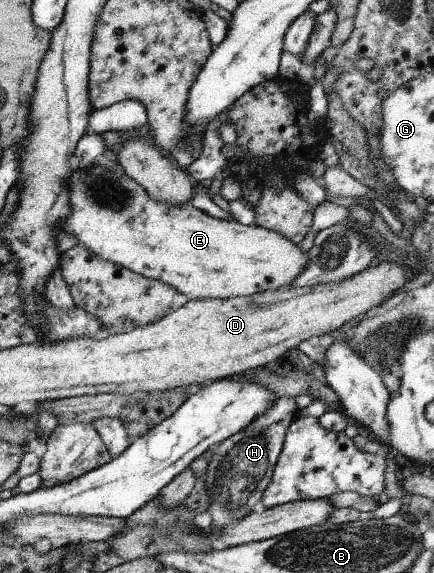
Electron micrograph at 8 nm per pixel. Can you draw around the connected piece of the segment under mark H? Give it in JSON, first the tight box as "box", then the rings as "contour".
{"box":[204,396,297,527],"contour":[[[276,396],[272,405],[262,415],[252,419],[252,423],[247,423],[244,429],[240,429],[238,433],[227,437],[213,448],[214,455],[208,461],[204,473],[204,487],[208,496],[208,509],[206,511],[210,515],[211,525],[221,527],[234,522],[236,519],[248,515],[252,511],[252,507],[260,501],[264,488],[271,480],[271,473],[280,453],[286,429],[288,429],[290,422],[297,417],[297,411],[293,397],[280,398]]]}

